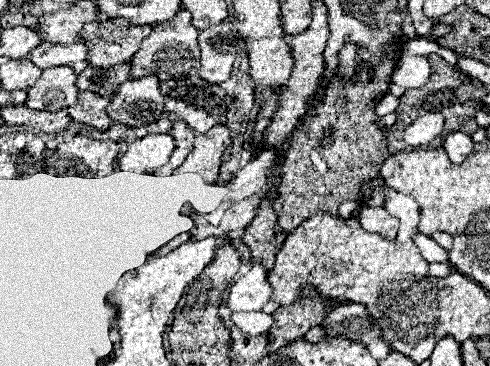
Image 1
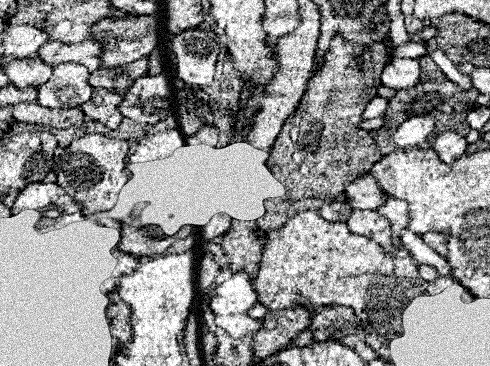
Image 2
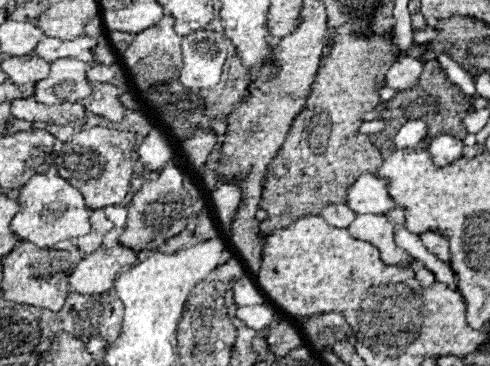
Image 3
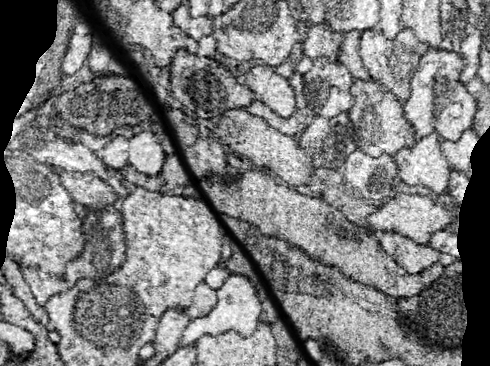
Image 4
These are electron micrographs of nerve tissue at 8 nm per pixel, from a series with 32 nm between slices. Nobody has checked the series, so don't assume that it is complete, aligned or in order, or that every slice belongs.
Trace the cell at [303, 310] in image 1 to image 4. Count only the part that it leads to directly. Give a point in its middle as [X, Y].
[91, 192]

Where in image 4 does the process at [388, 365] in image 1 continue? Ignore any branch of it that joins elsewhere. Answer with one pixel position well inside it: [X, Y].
[42, 286]

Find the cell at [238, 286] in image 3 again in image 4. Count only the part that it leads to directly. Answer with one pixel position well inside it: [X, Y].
[145, 156]

